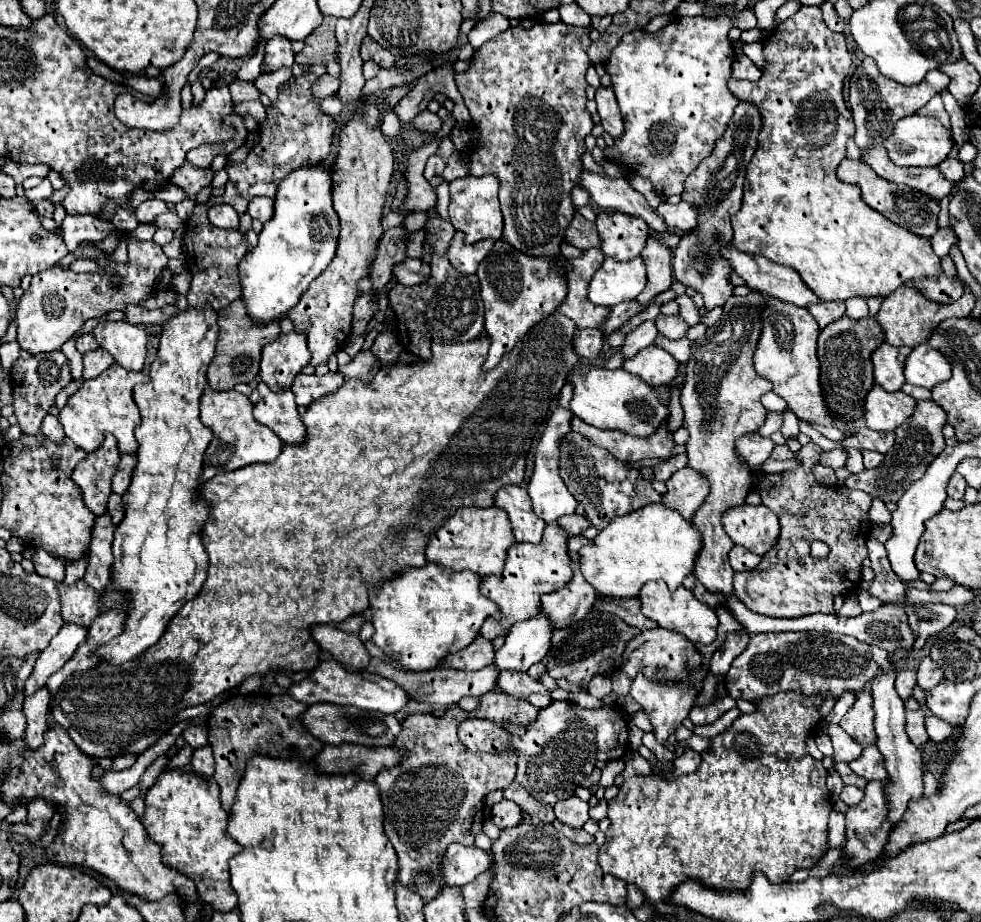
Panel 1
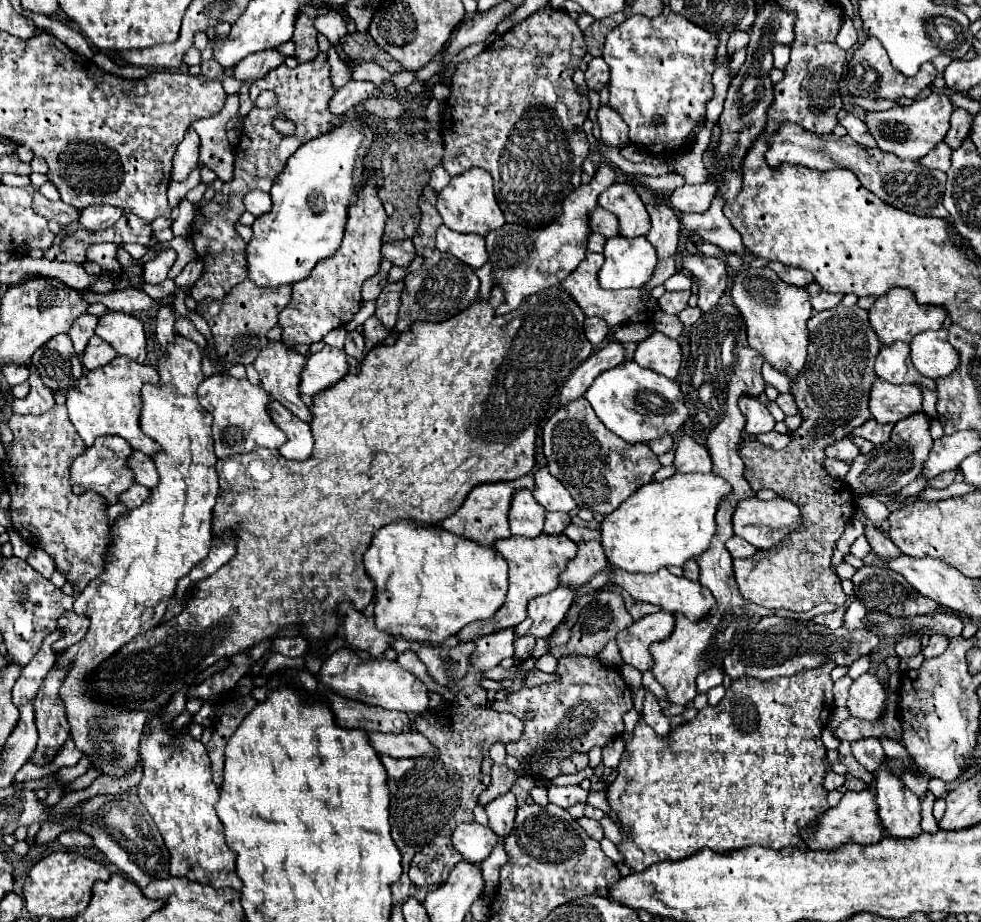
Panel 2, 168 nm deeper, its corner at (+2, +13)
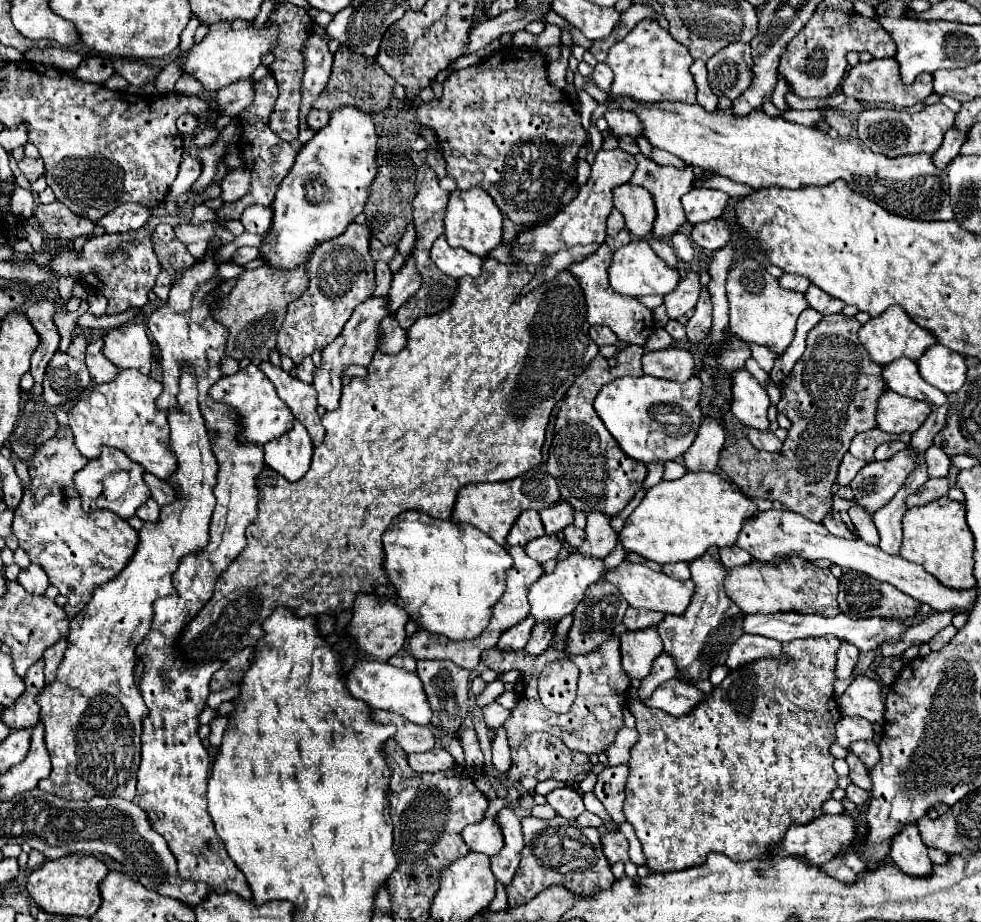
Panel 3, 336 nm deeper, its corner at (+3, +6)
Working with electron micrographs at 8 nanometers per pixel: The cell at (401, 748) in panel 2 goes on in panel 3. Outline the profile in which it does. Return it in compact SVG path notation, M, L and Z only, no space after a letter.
M436 747L436 749L430 749L426 753L408 755L408 763L418 773L424 773L424 771L436 773L436 771L448 771L448 769L452 769L454 757L446 749Z

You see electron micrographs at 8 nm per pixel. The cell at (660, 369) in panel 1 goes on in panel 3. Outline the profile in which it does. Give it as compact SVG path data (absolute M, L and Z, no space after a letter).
M668 347L668 349L648 353L642 359L642 367L644 367L646 375L684 383L686 379L690 379L694 375L696 363L688 349Z

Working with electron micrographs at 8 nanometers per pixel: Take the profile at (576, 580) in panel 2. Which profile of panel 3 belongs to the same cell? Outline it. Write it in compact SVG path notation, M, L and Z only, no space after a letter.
M588 513L586 515L586 541L578 549L578 553L586 557L604 559L618 541L618 533L610 525L612 517L604 517L604 513Z

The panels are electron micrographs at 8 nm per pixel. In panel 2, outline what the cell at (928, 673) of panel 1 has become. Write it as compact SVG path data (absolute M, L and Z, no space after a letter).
M931 636L929 644L923 648L923 656L925 656L925 658L935 658L935 656L943 654L945 648L947 648L947 644L949 644L949 642L945 640L945 636Z

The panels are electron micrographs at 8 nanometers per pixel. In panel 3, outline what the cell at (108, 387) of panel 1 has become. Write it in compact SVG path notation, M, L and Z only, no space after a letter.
M124 369L110 383L96 385L80 399L70 411L70 429L76 437L78 451L96 459L102 445L124 451L132 461L140 463L148 473L158 479L168 479L176 471L176 455L170 449L170 429L166 413L156 407L156 399L162 393L162 383L142 375L136 369Z

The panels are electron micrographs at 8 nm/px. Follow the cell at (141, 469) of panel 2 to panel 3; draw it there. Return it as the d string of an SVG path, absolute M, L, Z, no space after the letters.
M150 473L144 475L144 481L146 481L146 485L148 485L150 491L152 491L152 499L154 499L160 507L176 501L178 495L176 495L176 491L170 487L168 481L162 481L162 479L158 479L158 477L150 475Z

